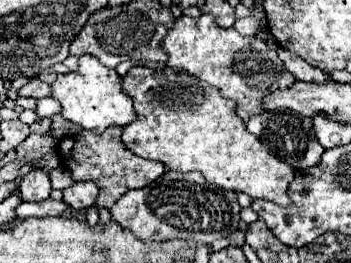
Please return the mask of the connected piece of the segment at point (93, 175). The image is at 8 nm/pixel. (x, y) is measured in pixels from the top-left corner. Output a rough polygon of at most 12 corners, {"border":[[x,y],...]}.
{"border":[[119,127],[79,131],[57,155],[75,181],[93,181],[97,207],[163,175],[121,141]]}

